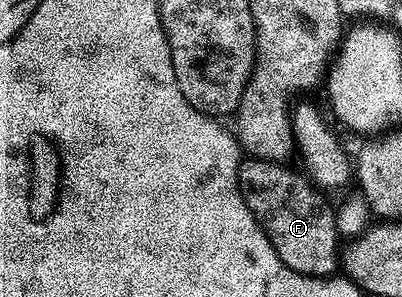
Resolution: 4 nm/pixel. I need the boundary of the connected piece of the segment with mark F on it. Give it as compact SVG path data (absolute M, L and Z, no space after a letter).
M244 159L240 163L240 190L246 199L246 207L256 216L256 221L264 228L270 243L278 251L282 263L302 275L311 277L331 277L338 269L338 245L336 249L336 210L333 202L327 201L325 194L303 172L295 173L287 169L287 164L278 161L257 161Z

